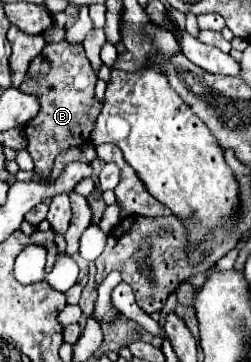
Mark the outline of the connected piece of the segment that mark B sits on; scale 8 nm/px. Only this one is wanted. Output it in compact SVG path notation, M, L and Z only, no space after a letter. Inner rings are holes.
M66 41L48 43L42 49L42 55L50 61L50 71L36 79L24 79L20 89L38 95L42 103L42 111L38 113L38 117L32 119L24 129L28 135L28 153L34 159L36 173L40 177L48 177L56 155L60 155L68 147L82 145L90 139L90 133L102 107L94 97L96 75L84 55L82 45L70 45Z

